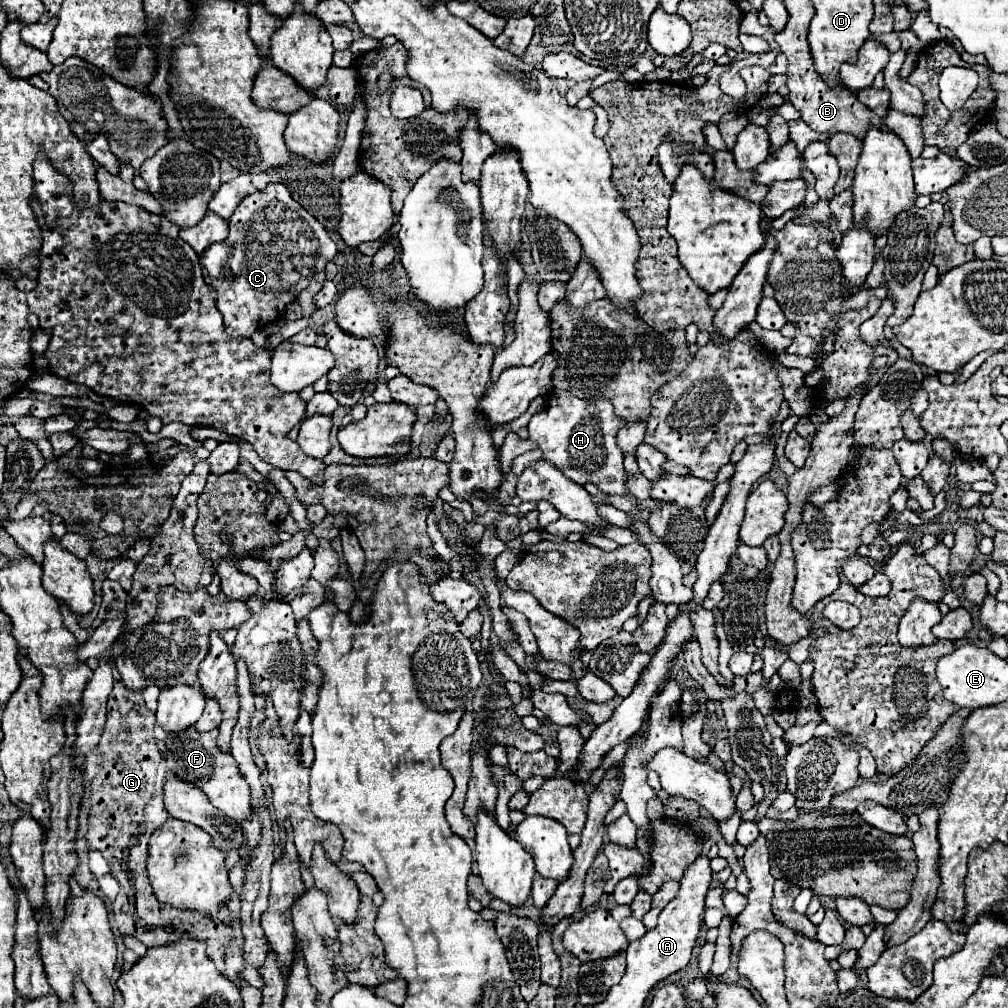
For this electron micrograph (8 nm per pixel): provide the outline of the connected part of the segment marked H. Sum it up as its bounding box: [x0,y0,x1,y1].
[529,390,629,494]

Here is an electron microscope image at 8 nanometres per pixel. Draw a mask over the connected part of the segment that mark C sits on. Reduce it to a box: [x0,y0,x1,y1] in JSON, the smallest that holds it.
[201,184,335,338]

